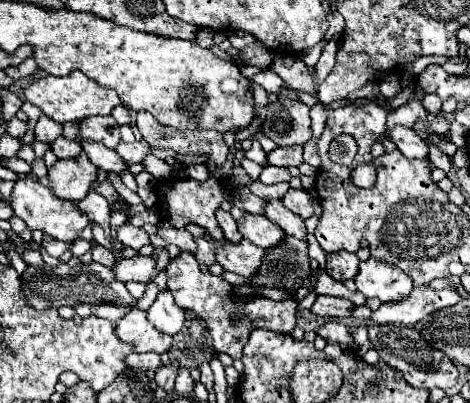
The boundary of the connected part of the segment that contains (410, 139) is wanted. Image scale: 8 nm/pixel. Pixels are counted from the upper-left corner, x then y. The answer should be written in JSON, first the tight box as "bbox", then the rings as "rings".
{"bbox":[385,126,427,158],"rings":[[[395,126],[385,132],[385,136],[403,152],[407,158],[425,158],[427,156],[427,144],[415,134],[413,128]]]}

